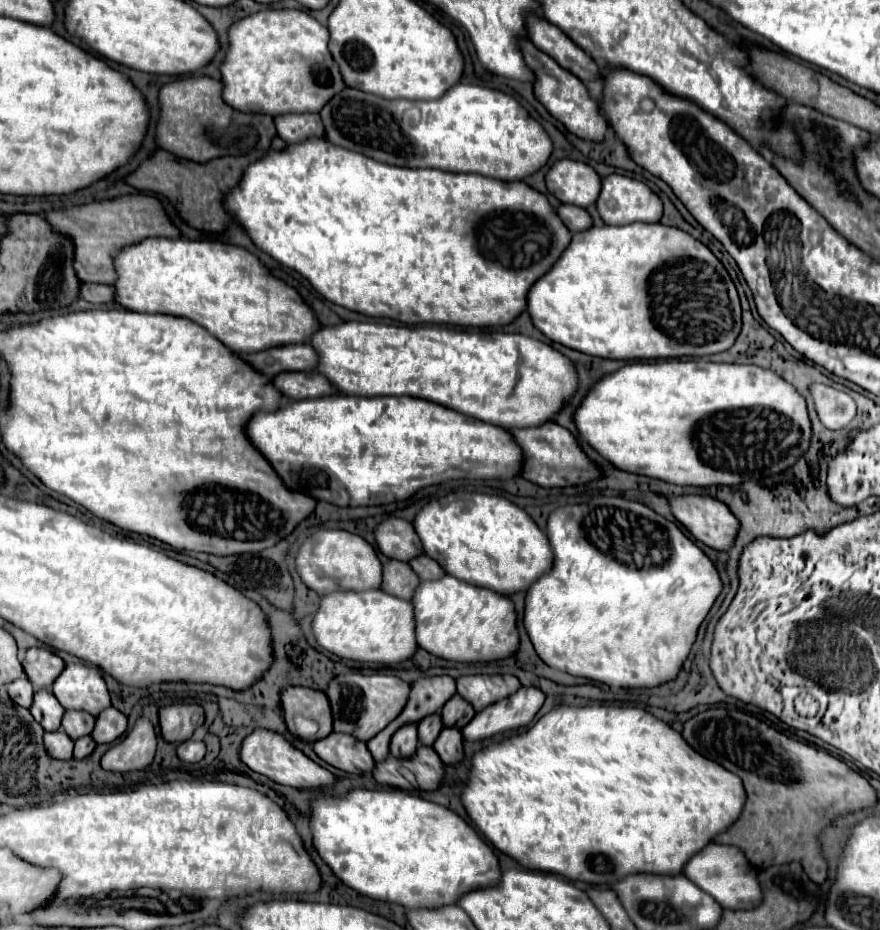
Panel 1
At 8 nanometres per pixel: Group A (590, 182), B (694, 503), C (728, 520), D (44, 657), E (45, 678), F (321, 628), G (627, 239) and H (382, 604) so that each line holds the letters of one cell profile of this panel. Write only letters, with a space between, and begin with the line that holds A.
A
B C
D E
F H
G

